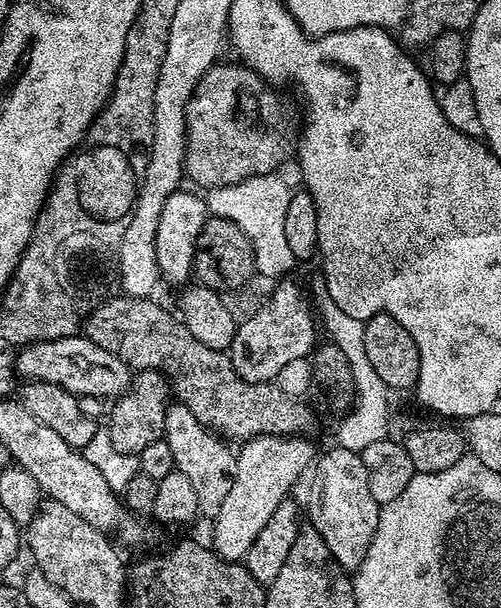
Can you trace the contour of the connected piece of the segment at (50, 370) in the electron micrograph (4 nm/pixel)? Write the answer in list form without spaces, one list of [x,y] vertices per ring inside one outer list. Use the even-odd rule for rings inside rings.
[[[85,336],[61,338],[51,342],[34,342],[18,353],[16,370],[23,379],[47,382],[64,388],[70,394],[86,398],[119,399],[131,386],[132,371],[114,354],[104,352]]]

